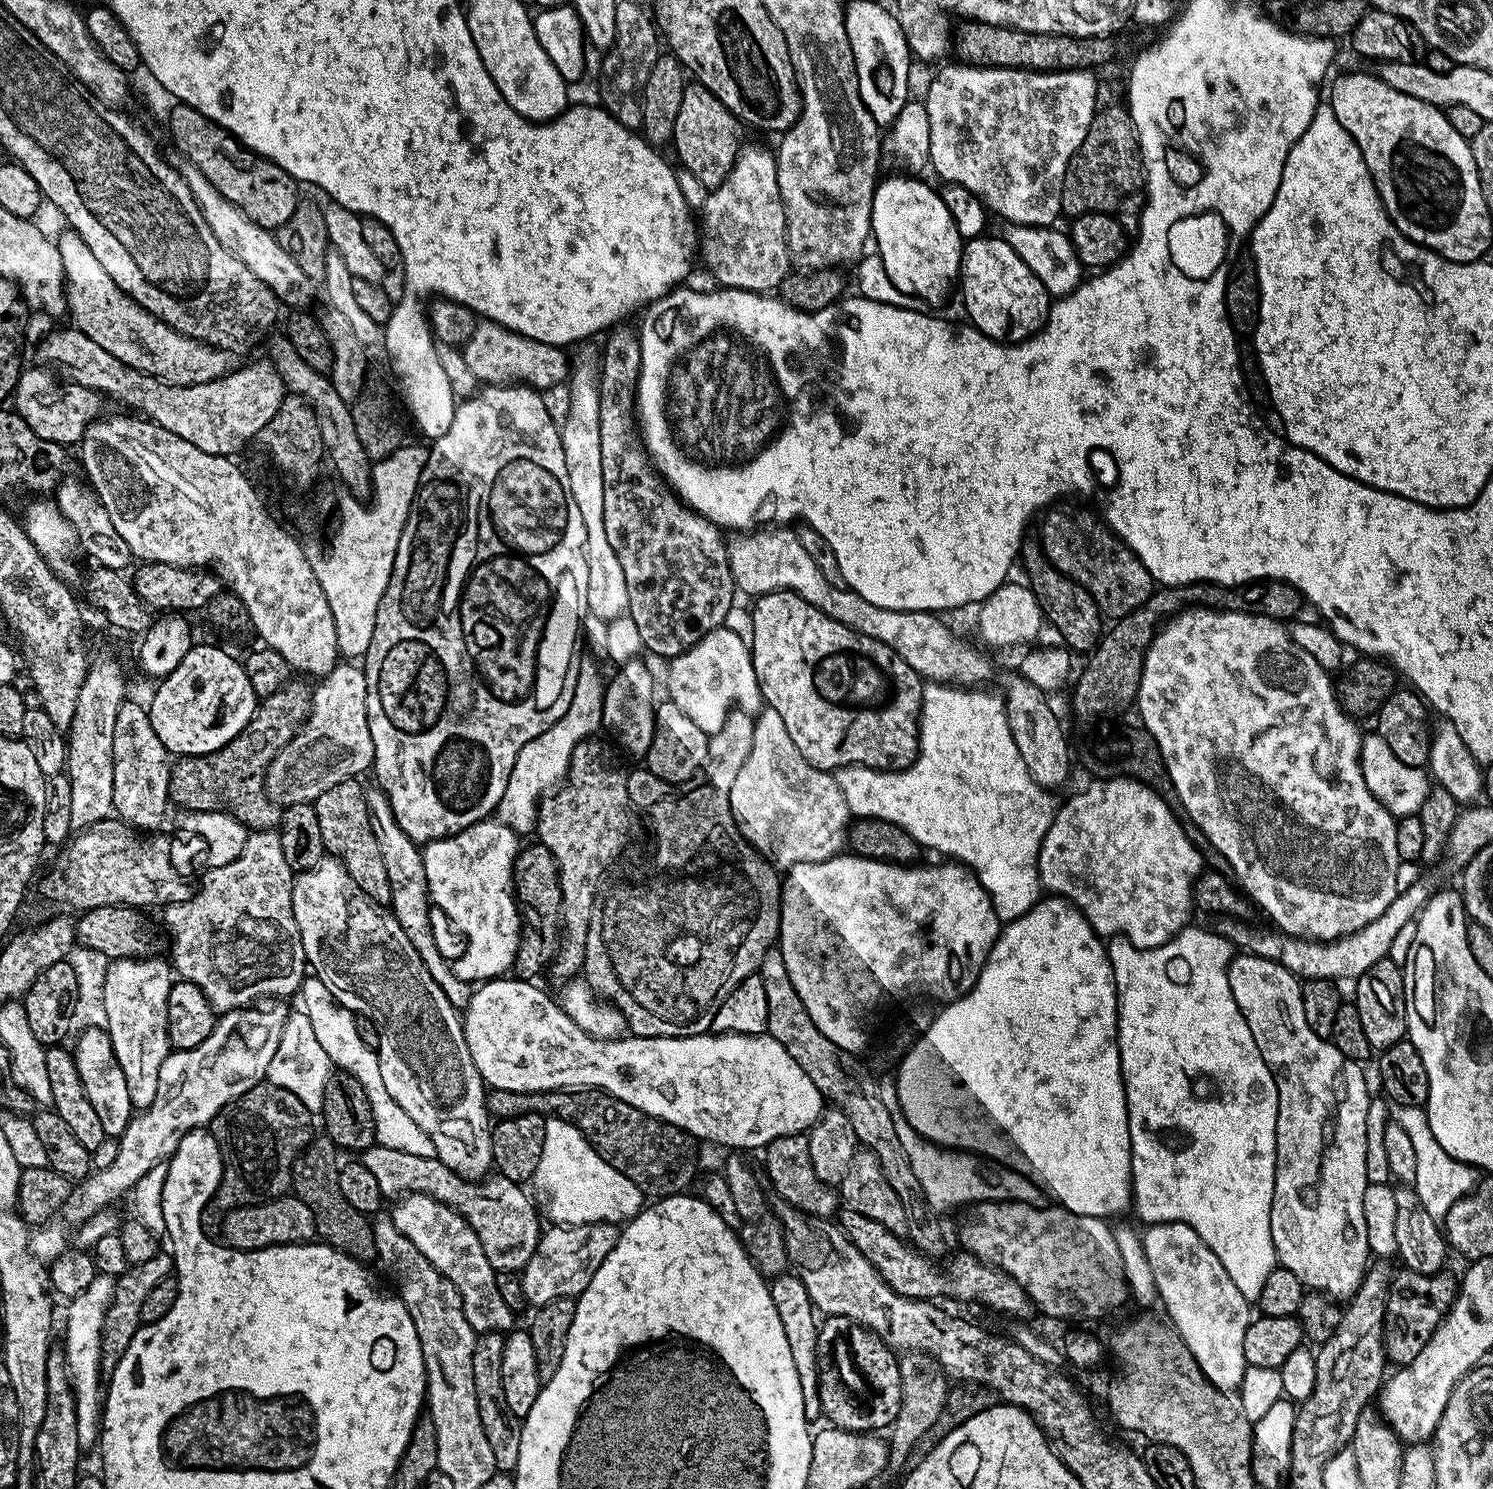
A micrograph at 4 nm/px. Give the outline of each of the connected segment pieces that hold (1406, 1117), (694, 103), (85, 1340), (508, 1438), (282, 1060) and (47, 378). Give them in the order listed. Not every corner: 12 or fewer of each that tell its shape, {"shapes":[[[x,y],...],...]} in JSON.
{"shapes":[[[1397,1107],[1418,1162],[1414,1187],[1433,1220],[1476,1187],[1477,1169],[1450,1158],[1423,1107]],[[692,82],[670,144],[711,190],[742,147],[742,125]],[[115,1279],[71,1297],[62,1351],[76,1399],[78,1442],[102,1423],[100,1339]],[[505,1333],[474,1342],[478,1418],[498,1472],[518,1466],[521,1417],[502,1391]],[[288,1018],[267,1083],[324,1110],[332,1059],[310,1018]],[[25,367],[14,411],[38,438],[79,445],[101,393]]]}

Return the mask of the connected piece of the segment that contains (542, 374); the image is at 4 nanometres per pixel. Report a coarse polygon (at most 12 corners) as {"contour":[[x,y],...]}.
{"contour":[[477,323],[462,345],[478,381],[565,383],[563,347]]}

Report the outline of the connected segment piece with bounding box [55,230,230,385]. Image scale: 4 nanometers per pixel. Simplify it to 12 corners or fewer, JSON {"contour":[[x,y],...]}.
{"contour":[[76,232],[55,246],[71,323],[166,384],[229,375],[229,353],[138,306]]}

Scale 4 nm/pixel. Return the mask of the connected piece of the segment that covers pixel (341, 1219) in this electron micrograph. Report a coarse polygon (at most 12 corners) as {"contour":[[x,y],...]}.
{"contour":[[313,1135],[292,1163],[291,1191],[317,1237],[368,1266],[372,1220],[338,1186],[338,1149]]}

